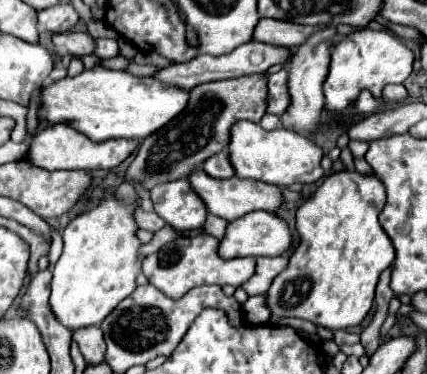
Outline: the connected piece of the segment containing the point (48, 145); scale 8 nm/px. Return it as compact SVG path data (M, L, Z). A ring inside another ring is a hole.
M52 124L38 134L32 136L30 152L24 156L32 164L46 168L46 170L110 170L116 168L120 162L124 162L138 146L138 140L104 140L104 142L92 142L88 136L74 132L74 128L68 128L68 124Z

